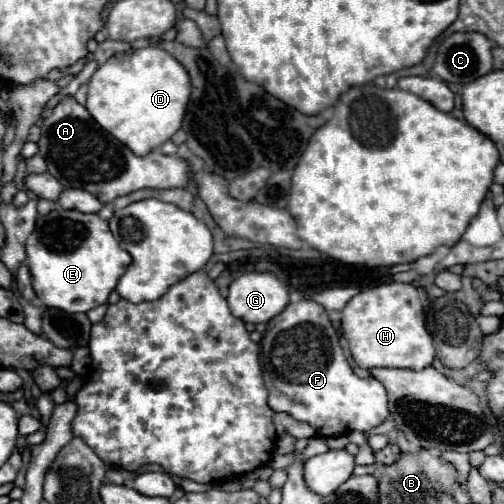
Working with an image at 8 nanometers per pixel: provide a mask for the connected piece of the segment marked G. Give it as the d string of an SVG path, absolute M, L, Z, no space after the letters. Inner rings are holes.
M250 272L230 284L230 312L244 322L270 322L288 306L288 290L268 272Z

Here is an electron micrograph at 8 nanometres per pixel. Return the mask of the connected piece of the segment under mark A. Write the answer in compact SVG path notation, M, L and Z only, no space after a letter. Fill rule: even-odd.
M72 96L60 100L54 112L44 120L38 146L48 162L48 172L60 180L64 188L84 188L98 196L102 204L142 188L186 188L190 180L190 168L184 158L166 156L158 150L152 150L146 156L136 156L126 144L106 134L90 112Z

